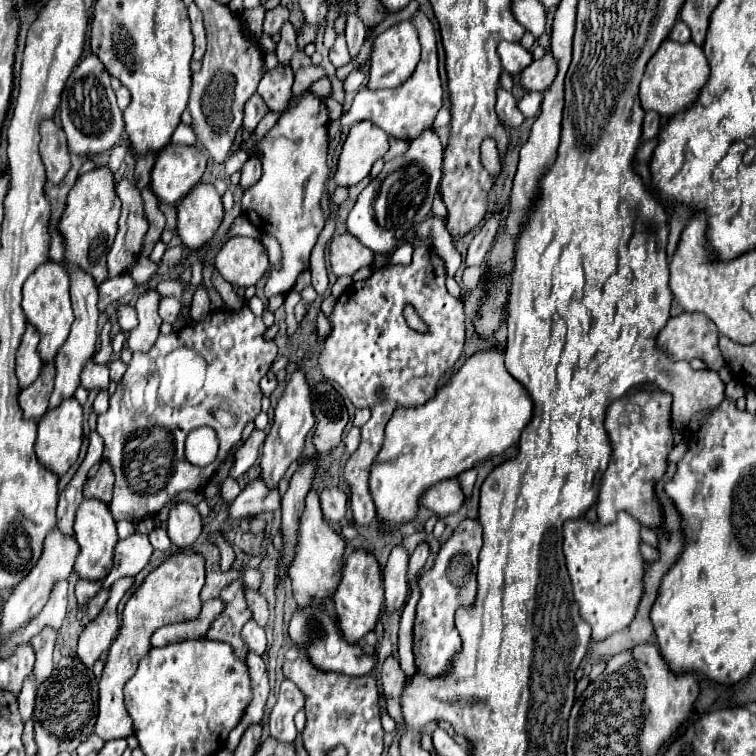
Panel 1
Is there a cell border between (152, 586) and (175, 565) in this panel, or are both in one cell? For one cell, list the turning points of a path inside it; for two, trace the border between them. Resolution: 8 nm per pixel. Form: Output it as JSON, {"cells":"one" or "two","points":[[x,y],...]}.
{"cells":"one","points":[[161,573]]}

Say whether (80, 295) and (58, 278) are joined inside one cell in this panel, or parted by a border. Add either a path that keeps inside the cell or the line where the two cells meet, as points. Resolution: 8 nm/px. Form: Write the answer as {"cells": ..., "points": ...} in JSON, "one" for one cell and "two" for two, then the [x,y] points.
{"cells":"two","points":[[54,363],[55,357],[62,344],[67,340],[75,320],[70,298],[70,277],[65,266]]}

